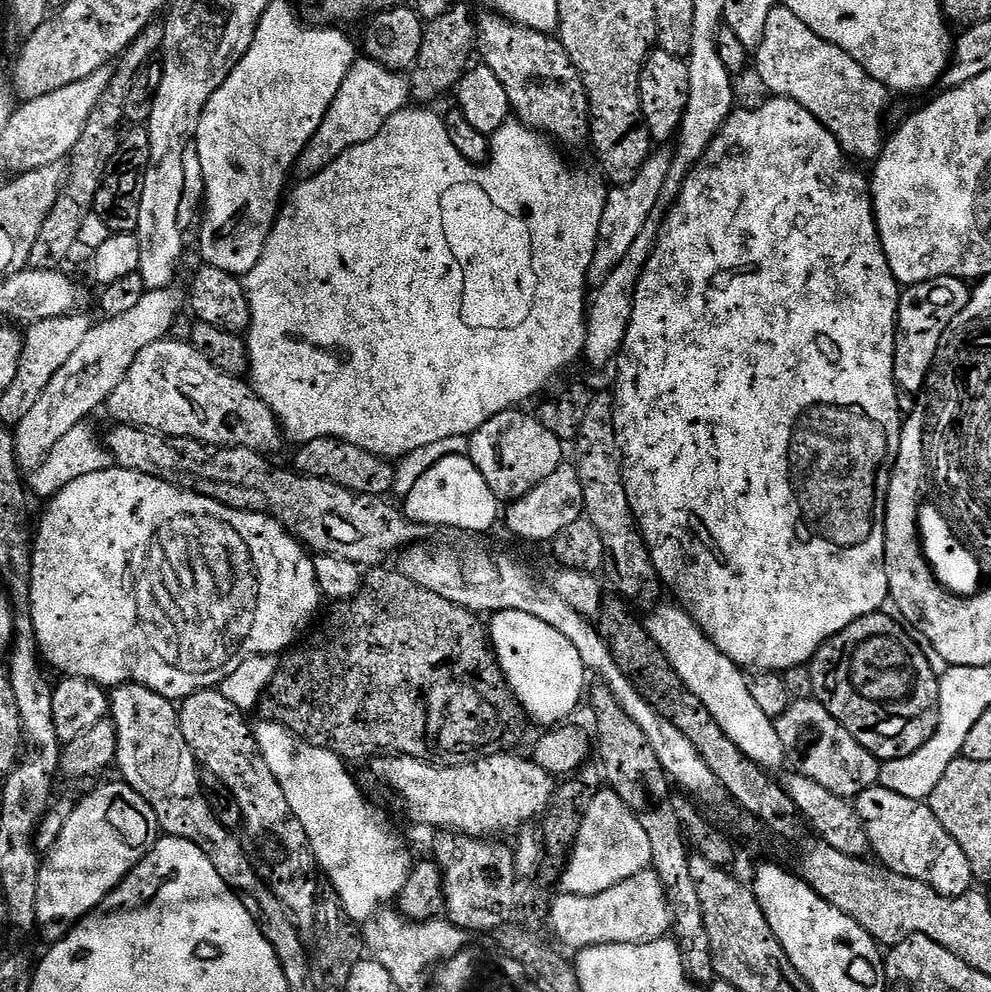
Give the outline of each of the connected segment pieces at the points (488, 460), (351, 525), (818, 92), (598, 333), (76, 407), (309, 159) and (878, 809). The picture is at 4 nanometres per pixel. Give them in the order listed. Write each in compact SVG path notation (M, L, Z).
M524 410L499 412L472 433L473 450L470 459L486 478L501 501L511 502L534 490L543 479L565 463L565 445L535 415L527 416Z
M116 424L112 428L104 436L104 445L119 467L167 480L234 509L269 515L281 521L313 553L325 552L340 560L356 556L360 552L360 516L399 516L404 511L389 497L362 495L328 479L304 476L290 468L280 470L271 466L269 457L246 447L211 448L198 440L172 437L150 427L130 424Z
M777 6L770 14L766 23L765 38L759 48L755 49L756 72L760 80L769 88L772 96L786 96L790 100L797 100L802 107L810 110L814 118L818 118L835 135L840 147L849 157L857 161L869 160L875 162L884 153L886 131L884 132L884 115L888 112L889 89L882 82L878 82L865 68L850 54L843 52L838 46L826 42L798 14L790 9Z
M640 237L634 242L633 248L624 257L618 268L607 277L606 282L597 289L589 307L587 342L584 344L585 361L602 370L608 367L623 351L625 334L628 332L629 320L633 314L633 302L636 298L637 284L642 270L649 260L652 242L649 237Z
M148 290L134 310L109 316L100 324L89 327L81 345L54 374L37 403L15 427L16 459L23 471L39 471L54 446L74 426L87 421L94 410L107 403L118 384L126 378L138 354L150 343L158 342L173 331L181 312L179 302L171 294L168 290Z
M357 59L346 74L346 78L342 82L342 90L338 90L338 98L334 98L318 134L309 142L307 150L300 157L299 167L301 169L305 168L305 173L308 174L321 172L323 168L330 166L330 162L334 162L346 150L350 150L362 142L370 142L370 138L377 136L382 130L382 126L386 126L390 117L405 111L409 107L408 80L404 76L406 75L401 74L397 69L380 64L374 59Z
M885 786L868 788L861 796L855 797L854 805L864 821L864 828L868 832L868 843L871 851L876 851L875 859L883 867L892 872L902 874L906 878L921 880L930 885L935 892L941 892L943 896L967 896L974 888L974 877L970 858L958 846L958 842L946 830L946 826L932 812L931 803L903 797L894 789Z

